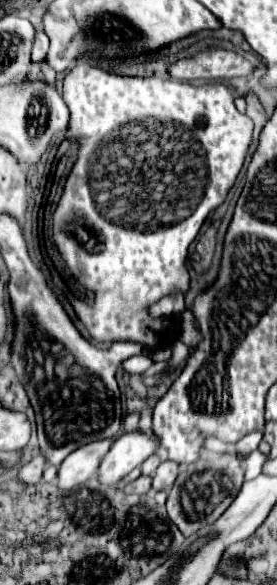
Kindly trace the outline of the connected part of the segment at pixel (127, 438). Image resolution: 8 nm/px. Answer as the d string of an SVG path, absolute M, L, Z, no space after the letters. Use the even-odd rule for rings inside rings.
M139 429L119 435L99 467L99 481L105 485L117 483L129 471L139 467L157 449L157 437Z

